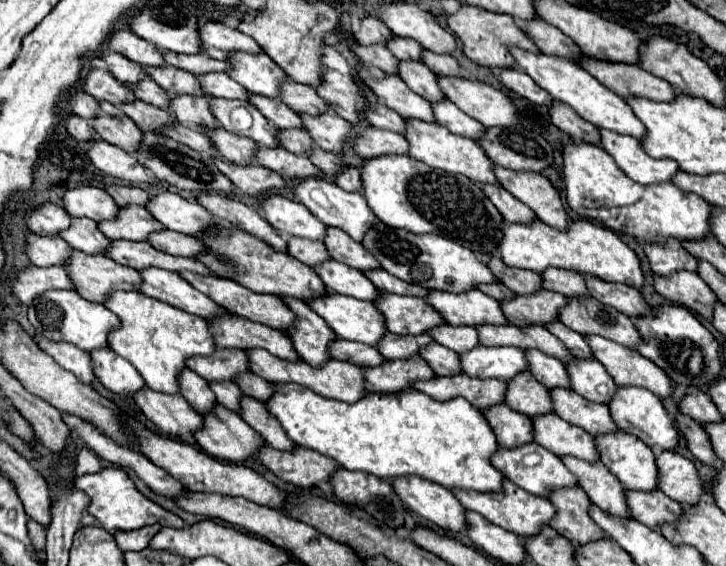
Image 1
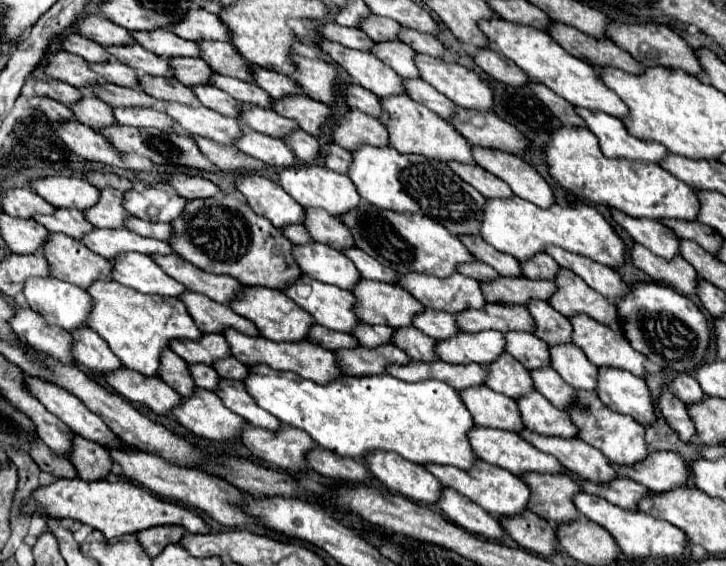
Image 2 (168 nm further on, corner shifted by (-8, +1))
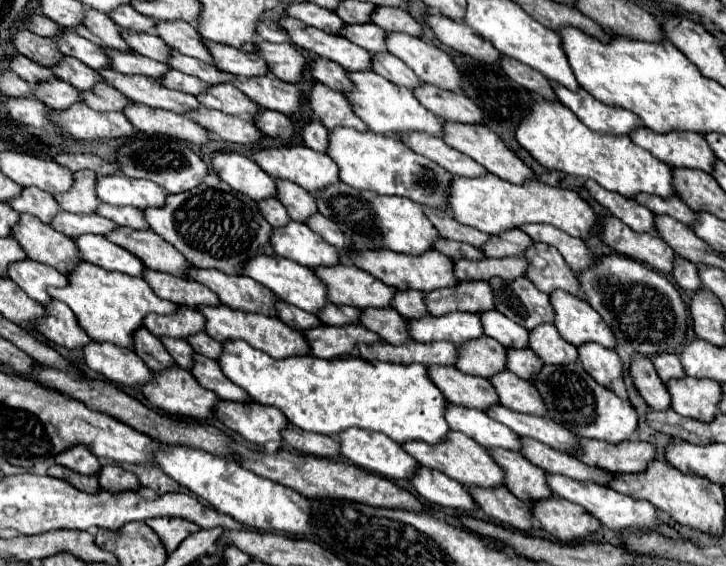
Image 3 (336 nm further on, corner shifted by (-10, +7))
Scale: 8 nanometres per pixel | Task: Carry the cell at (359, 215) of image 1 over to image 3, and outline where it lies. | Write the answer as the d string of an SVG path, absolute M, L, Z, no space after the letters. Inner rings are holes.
M292 143L292 145L276 145L276 147L266 147L260 149L252 155L252 159L256 161L256 165L260 169L264 169L270 177L280 177L280 179L288 179L296 185L300 185L302 189L314 193L316 189L322 189L324 185L332 185L338 181L338 169L336 163L326 155L326 153L318 153L302 143Z

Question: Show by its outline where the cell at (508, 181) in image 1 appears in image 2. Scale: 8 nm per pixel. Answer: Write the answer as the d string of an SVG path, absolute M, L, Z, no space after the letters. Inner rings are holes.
M474 147L474 159L482 169L506 181L514 191L514 195L542 209L548 209L556 203L556 197L550 185L546 183L546 179L524 159L512 157L500 151L486 151L482 147Z

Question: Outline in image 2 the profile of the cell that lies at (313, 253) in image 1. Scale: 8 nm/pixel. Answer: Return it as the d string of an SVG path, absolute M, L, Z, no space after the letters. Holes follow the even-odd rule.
M294 225L294 227L286 227L286 231L282 231L286 235L286 239L290 239L294 245L308 245L312 243L312 237L308 233L308 229L304 225Z

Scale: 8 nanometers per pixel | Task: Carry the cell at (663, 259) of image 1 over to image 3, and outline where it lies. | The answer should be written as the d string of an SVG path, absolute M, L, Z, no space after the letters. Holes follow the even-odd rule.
M584 181L584 189L612 215L616 215L622 223L626 223L630 229L638 233L656 233L654 229L654 213L650 209L644 209L634 199L620 197L620 193L608 193L606 189L600 189L596 181Z

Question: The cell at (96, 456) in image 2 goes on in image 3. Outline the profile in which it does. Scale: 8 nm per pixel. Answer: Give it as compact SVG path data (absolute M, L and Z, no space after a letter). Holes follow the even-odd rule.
M104 465L98 479L100 479L102 489L106 489L108 493L124 493L124 491L140 493L142 489L138 477L130 471L124 471L118 465Z

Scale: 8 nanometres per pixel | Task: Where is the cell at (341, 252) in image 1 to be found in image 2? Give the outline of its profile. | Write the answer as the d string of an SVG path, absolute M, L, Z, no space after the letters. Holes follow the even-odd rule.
M306 209L306 229L310 235L314 235L314 241L324 243L328 247L334 247L336 251L344 251L346 247L356 247L350 229L332 215L326 215L326 211L310 211Z

